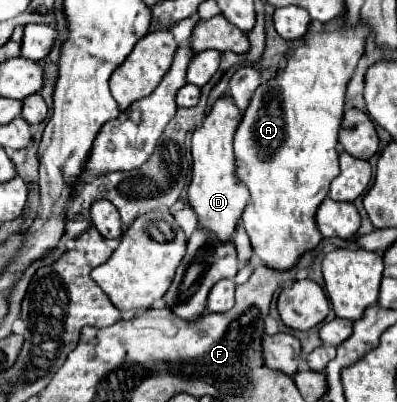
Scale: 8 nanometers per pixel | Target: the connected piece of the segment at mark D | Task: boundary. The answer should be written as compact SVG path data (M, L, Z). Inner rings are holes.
M223 95L215 101L211 111L207 113L203 125L195 129L191 139L191 155L193 155L193 177L187 189L189 203L193 205L199 223L211 229L219 241L231 241L235 227L241 219L243 207L249 201L249 193L245 185L239 185L239 177L235 177L235 153L233 153L233 135L237 125L241 123L239 109L231 105L231 97Z

